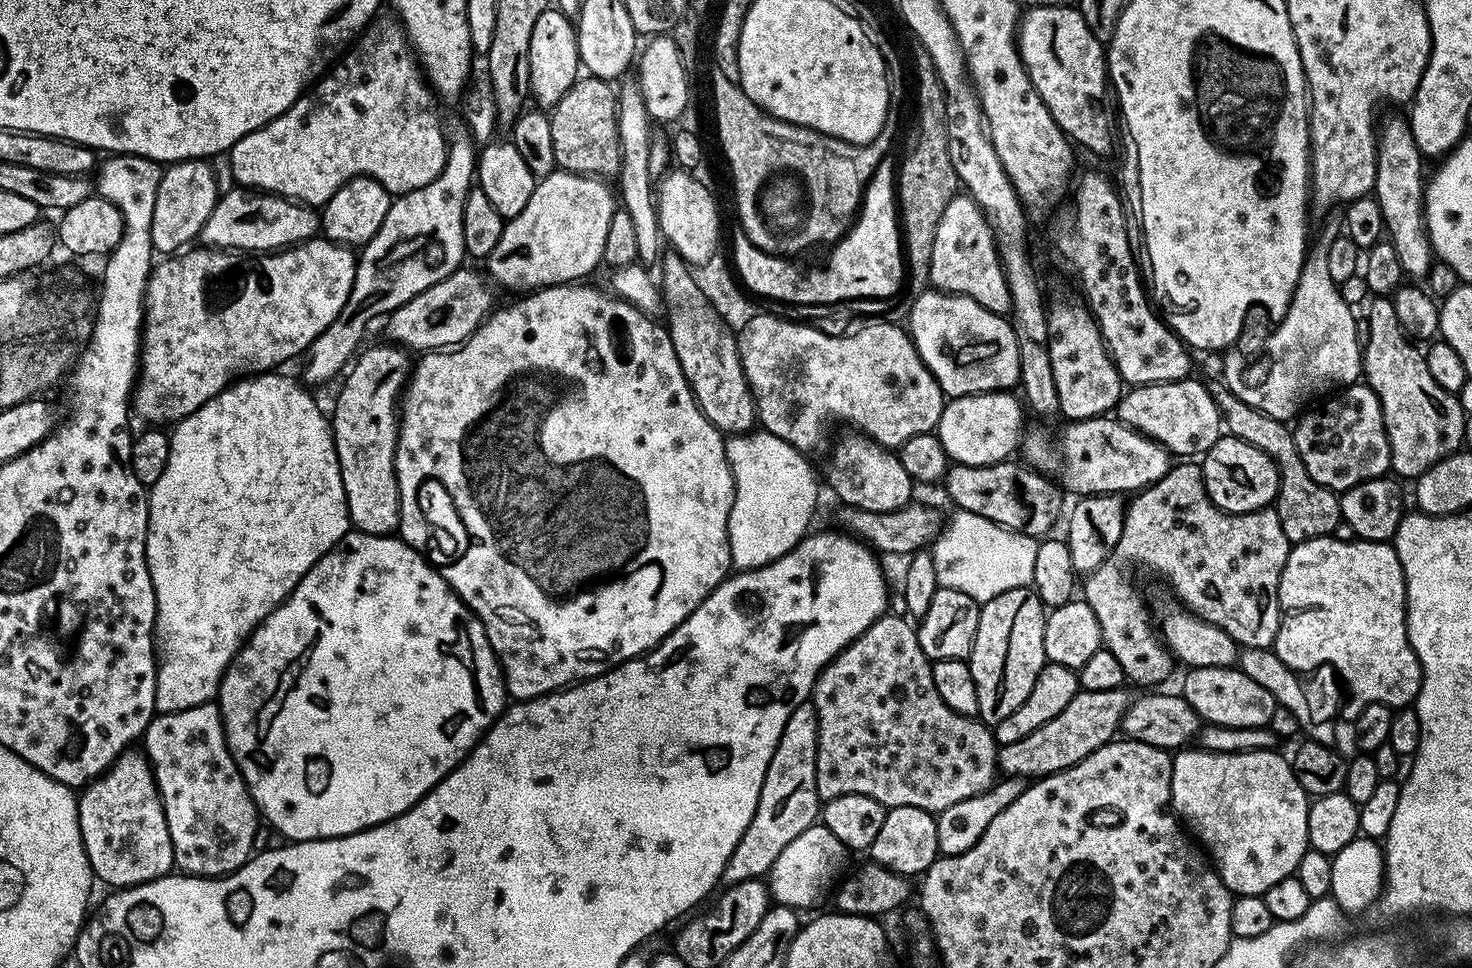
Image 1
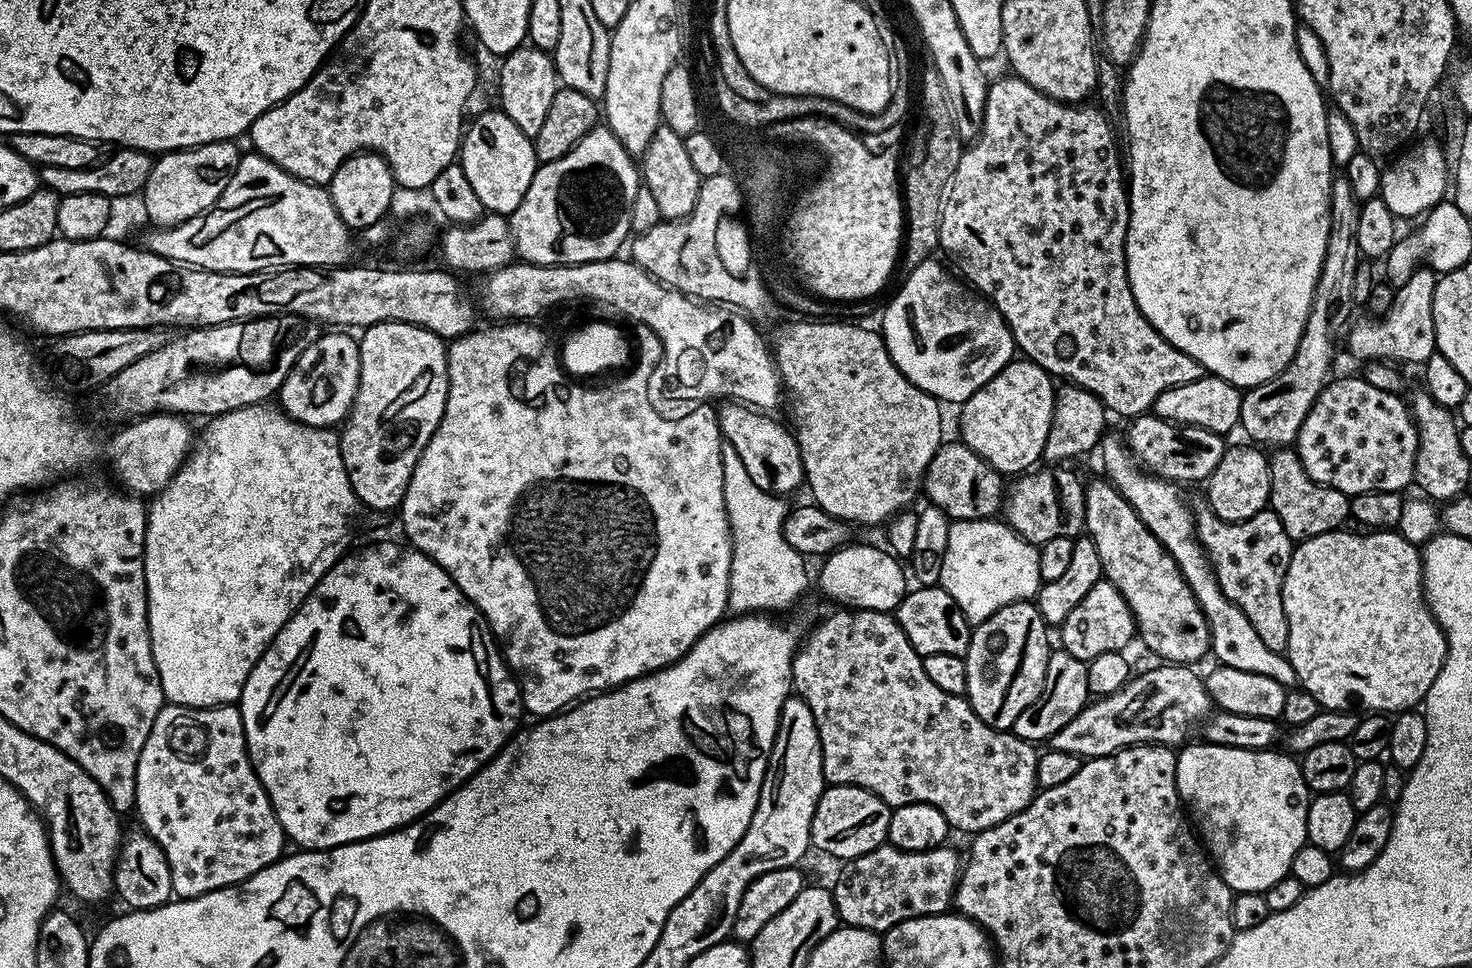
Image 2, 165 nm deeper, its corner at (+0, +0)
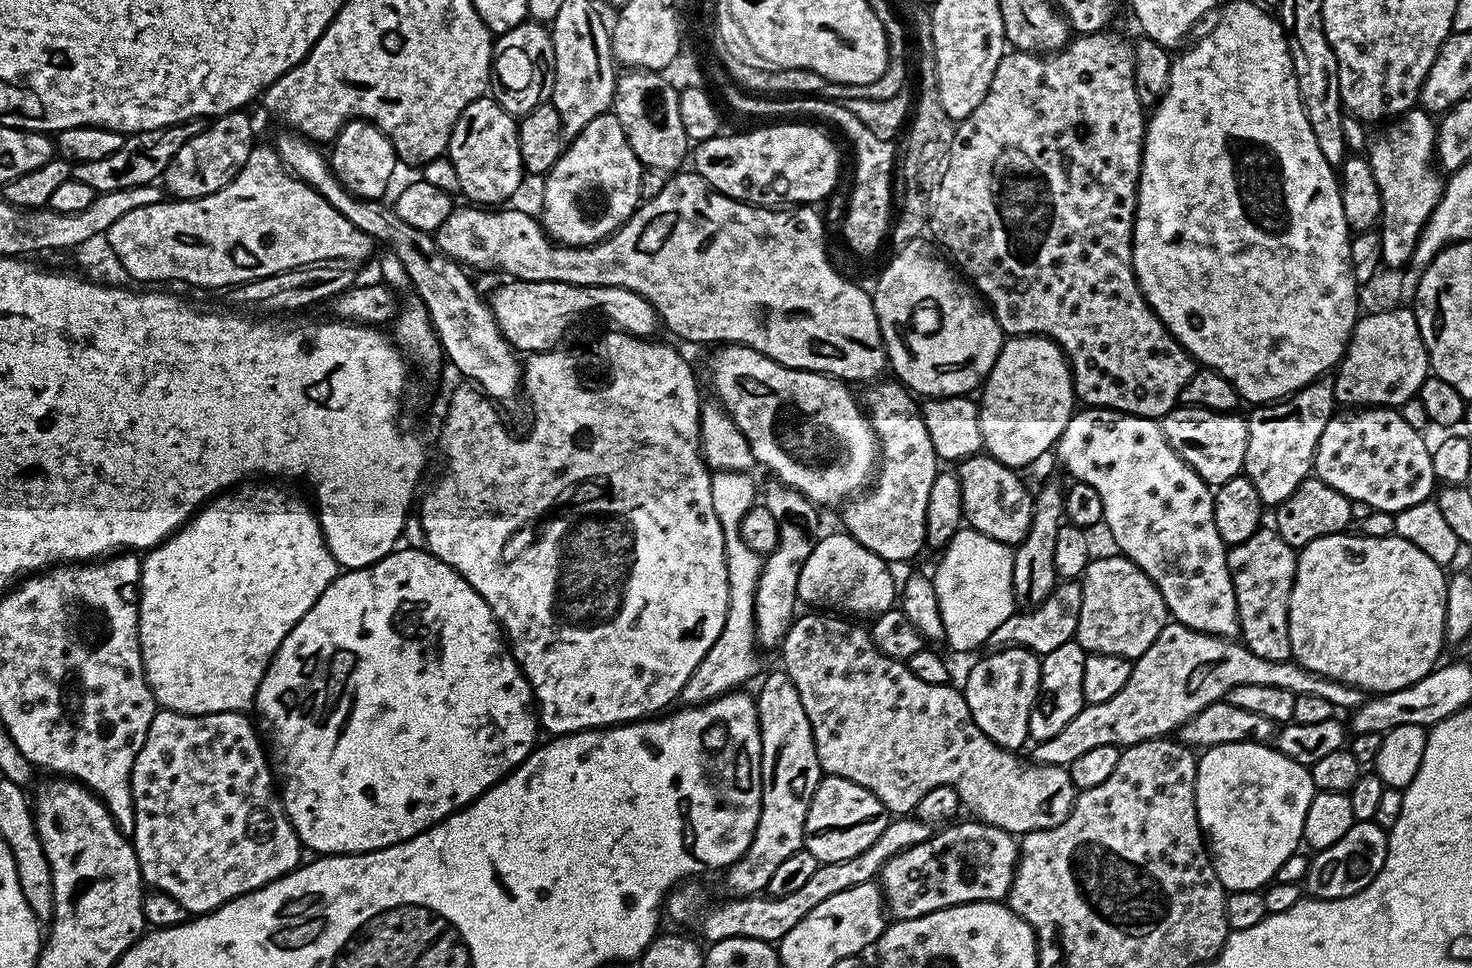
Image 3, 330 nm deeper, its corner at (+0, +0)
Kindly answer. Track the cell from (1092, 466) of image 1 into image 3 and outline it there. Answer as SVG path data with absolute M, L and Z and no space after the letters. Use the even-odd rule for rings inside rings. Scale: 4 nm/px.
M1177 406L1159 421L1166 434L1166 442L1210 486L1230 482L1230 478L1244 471L1246 446L1248 445L1248 422L1236 412L1215 412L1209 408Z

